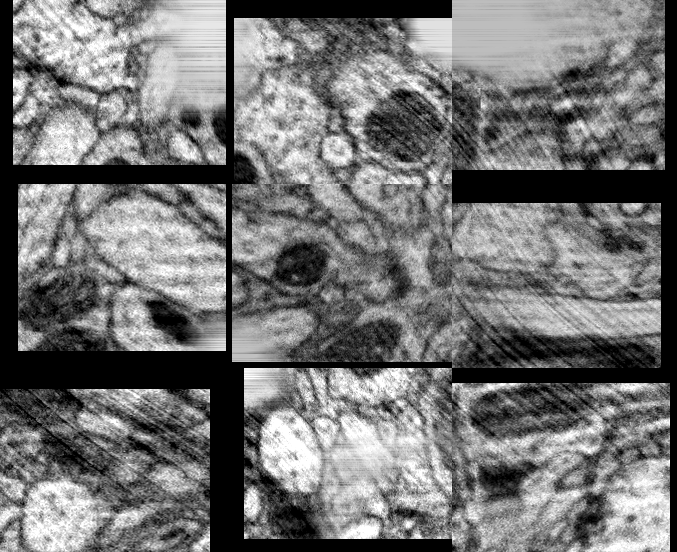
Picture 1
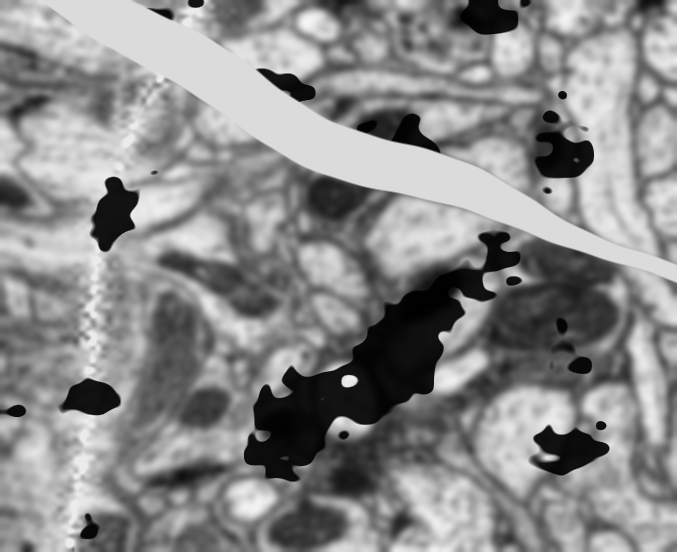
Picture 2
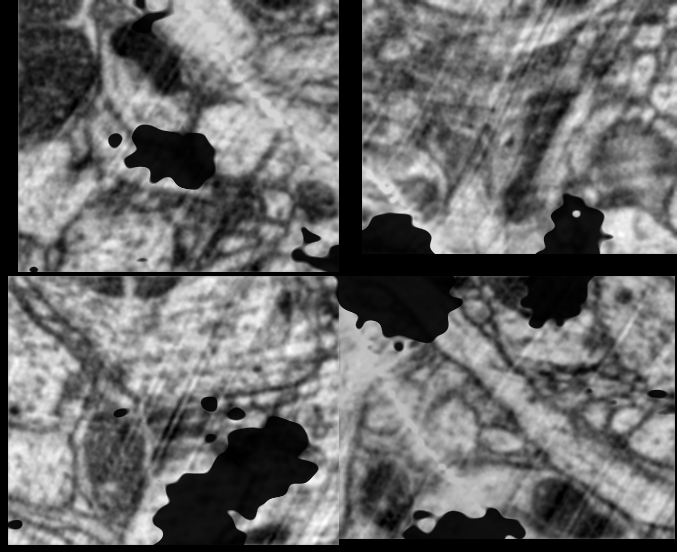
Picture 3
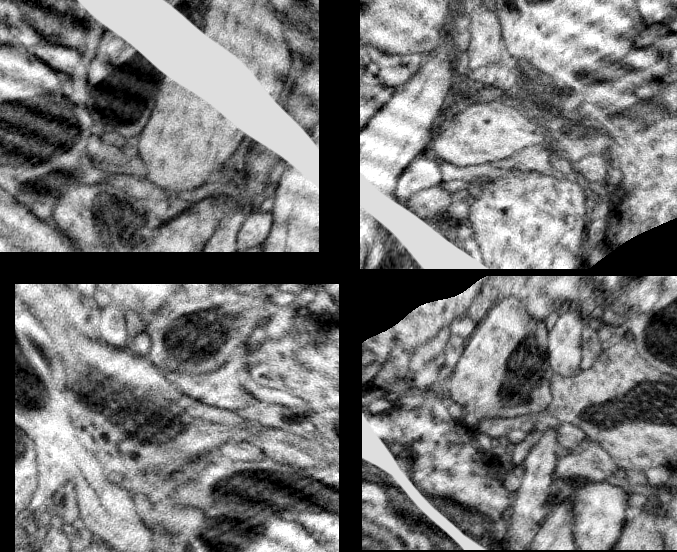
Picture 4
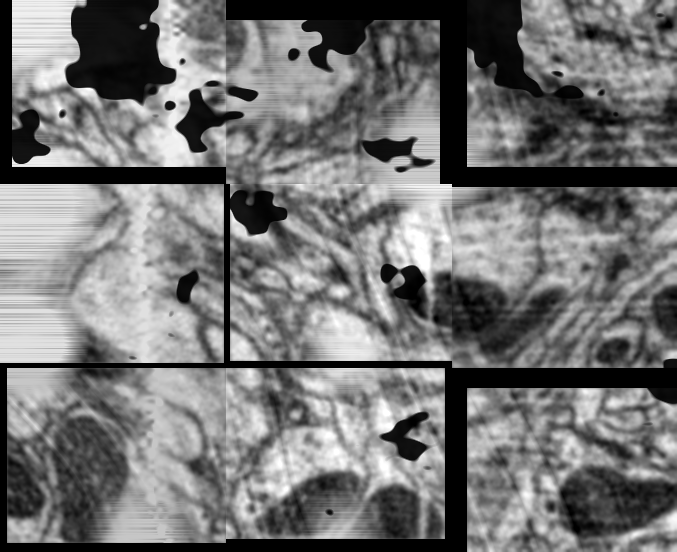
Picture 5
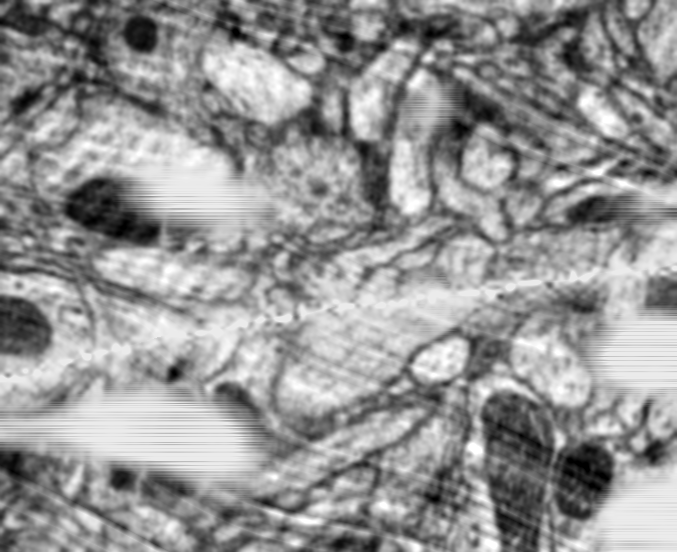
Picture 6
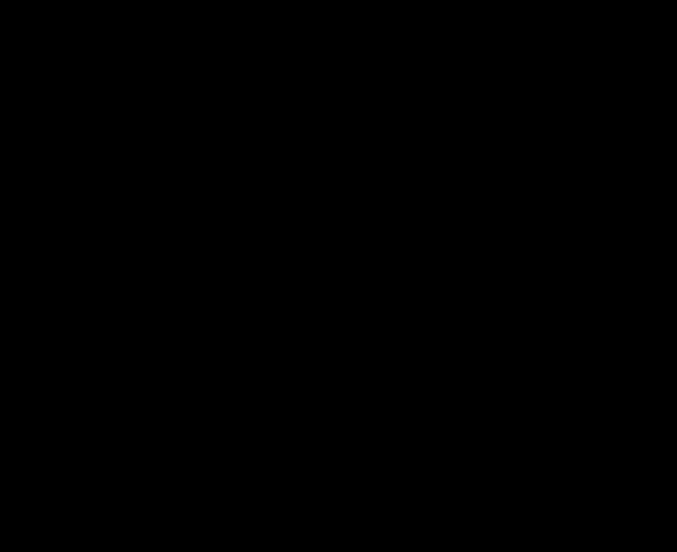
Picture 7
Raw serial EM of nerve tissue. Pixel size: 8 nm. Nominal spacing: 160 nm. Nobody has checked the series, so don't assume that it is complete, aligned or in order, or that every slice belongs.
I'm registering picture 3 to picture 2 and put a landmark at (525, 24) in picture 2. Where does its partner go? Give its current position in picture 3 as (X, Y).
(436, 370)

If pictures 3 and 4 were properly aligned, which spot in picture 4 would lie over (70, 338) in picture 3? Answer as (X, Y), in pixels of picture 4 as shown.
(597, 197)

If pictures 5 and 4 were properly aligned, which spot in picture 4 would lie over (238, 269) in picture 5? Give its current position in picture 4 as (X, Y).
(371, 96)

